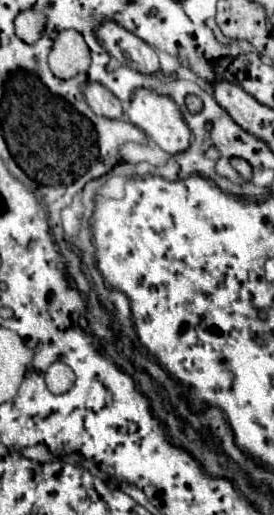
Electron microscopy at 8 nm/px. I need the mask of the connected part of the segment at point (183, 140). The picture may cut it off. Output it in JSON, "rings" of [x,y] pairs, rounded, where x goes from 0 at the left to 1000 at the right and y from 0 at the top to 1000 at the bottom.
{"rings":[[[504,171],[474,190],[460,221],[467,221],[467,233],[482,241],[496,241],[504,249],[518,249],[599,295],[642,299],[642,295],[664,295],[664,291],[686,287],[686,280],[693,280],[693,249],[679,245],[679,237],[664,229],[664,217],[650,214],[642,198],[620,186],[577,183],[555,171]]]}

